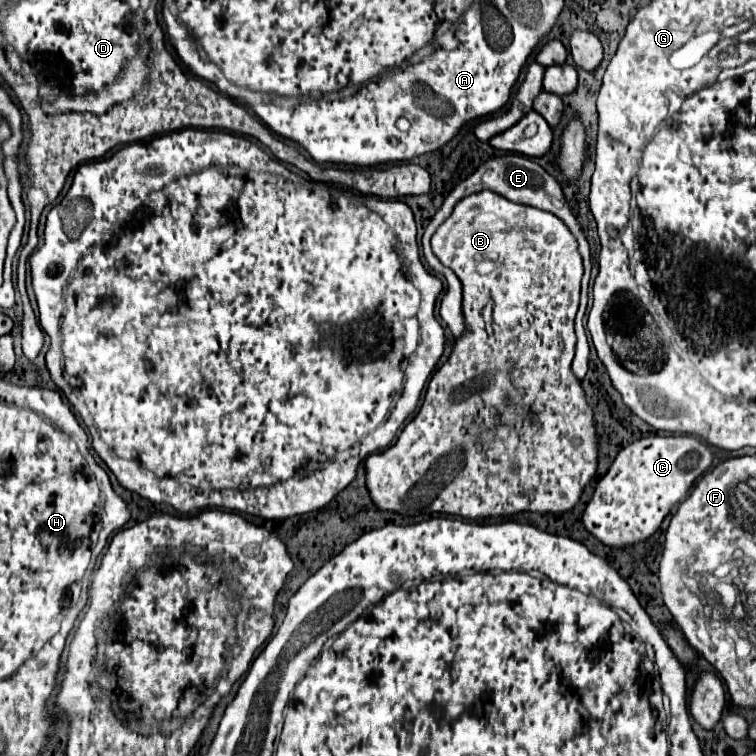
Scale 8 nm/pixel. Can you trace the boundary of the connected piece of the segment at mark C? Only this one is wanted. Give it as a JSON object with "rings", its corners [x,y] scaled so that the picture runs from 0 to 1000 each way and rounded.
{"rings":[[[921,577],[847,579],[823,593],[802,630],[794,632],[770,680],[770,693],[786,712],[807,725],[823,728],[854,717],[870,704],[886,675],[907,659],[921,632],[929,630],[939,614],[939,593]]]}

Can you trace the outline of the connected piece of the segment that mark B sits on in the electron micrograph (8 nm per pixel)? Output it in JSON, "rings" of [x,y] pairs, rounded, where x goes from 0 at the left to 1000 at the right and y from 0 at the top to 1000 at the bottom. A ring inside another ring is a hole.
{"rings":[[[643,251],[622,257],[603,270],[598,286],[571,312],[571,331],[611,373],[614,439],[603,447],[590,481],[571,497],[558,540],[548,556],[534,563],[521,587],[484,606],[484,646],[489,661],[497,672],[532,683],[550,683],[553,675],[556,680],[603,680],[619,688],[685,677],[743,680],[757,675],[791,616],[784,544],[775,532],[767,503],[757,492],[762,458],[759,418],[765,413],[770,370],[770,339],[762,315],[738,286],[704,272],[680,270]],[[683,534],[690,534],[709,556],[693,561],[693,550],[685,558],[680,548]],[[651,537],[661,540],[664,558],[656,566],[643,563],[632,579],[635,587],[630,587],[619,579],[619,558],[627,558],[632,548],[640,558],[651,558]]]}

